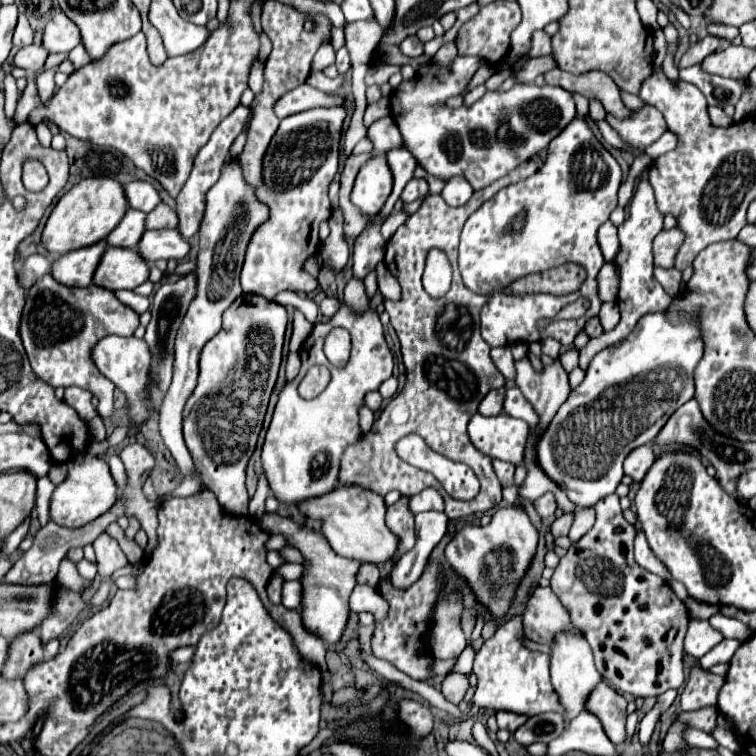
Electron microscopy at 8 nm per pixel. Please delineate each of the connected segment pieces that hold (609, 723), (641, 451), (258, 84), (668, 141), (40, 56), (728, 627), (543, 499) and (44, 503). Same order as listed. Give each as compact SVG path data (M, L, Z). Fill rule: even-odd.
M605 681L597 683L587 695L585 709L603 723L607 737L617 745L625 739L625 719L627 719L627 699L613 691Z
M651 445L637 447L625 459L625 475L633 477L633 481L639 483L639 479L643 479L643 475L647 473L647 467L651 467L653 461L655 461L655 453Z
M256 59L251 67L248 79L248 86L255 95L259 94L263 88L263 72L264 63Z
M665 131L655 143L651 143L651 145L645 149L645 153L647 153L651 159L655 159L655 157L659 157L659 155L675 149L675 145L677 145L677 137L675 137L671 131Z
M29 45L29 47L23 47L15 53L13 65L27 69L27 71L33 71L33 73L39 73L39 71L43 71L45 59L47 59L47 51L43 47Z
M717 611L715 615L711 615L709 623L715 629L719 629L723 633L723 637L733 637L737 641L745 641L753 633L745 623L741 623L737 619L731 619L731 617L725 617L721 611Z
M545 493L545 495L541 495L541 497L533 503L533 507L535 507L535 511L539 513L539 517L541 517L541 519L551 517L551 515L555 513L555 509L557 509L555 495L553 495L553 493Z
M43 477L37 481L37 513L39 513L39 521L41 525L47 523L49 517L49 501L53 495L55 485L49 481L49 477Z

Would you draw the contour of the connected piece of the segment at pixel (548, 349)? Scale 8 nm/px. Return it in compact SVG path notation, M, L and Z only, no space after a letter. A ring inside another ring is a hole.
M547 337L547 339L543 339L541 341L541 349L543 349L543 353L545 355L549 355L549 357L557 357L559 355L559 349L561 349L561 343L559 341L555 341L555 339L551 339L551 337Z

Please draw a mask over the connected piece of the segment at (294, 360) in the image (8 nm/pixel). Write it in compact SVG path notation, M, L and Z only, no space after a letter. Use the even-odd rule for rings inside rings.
M289 353L287 357L287 381L293 381L299 373L299 367L301 367L301 359L297 353Z

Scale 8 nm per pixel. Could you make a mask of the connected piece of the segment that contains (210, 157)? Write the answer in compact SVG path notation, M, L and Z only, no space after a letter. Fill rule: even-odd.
M239 105L235 111L231 111L221 123L219 127L213 131L211 139L207 141L207 145L197 153L195 157L195 163L193 163L193 171L183 187L183 191L179 193L177 197L177 215L179 215L179 233L183 239L191 239L199 227L201 227L201 219L203 219L203 213L205 213L205 195L207 191L217 183L217 179L221 177L221 167L223 163L227 161L229 157L229 147L231 143L235 141L235 137L243 131L245 123L247 123L247 117L249 117L249 107L243 107Z

